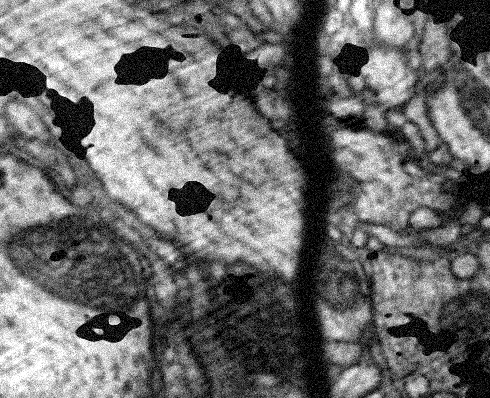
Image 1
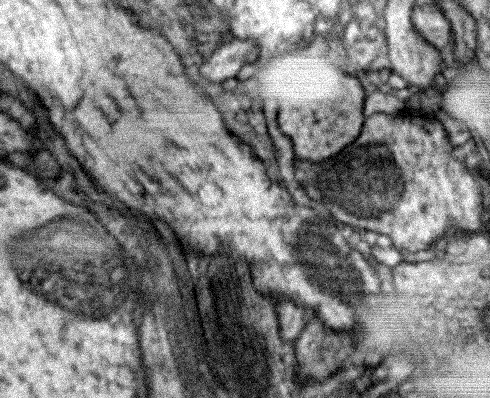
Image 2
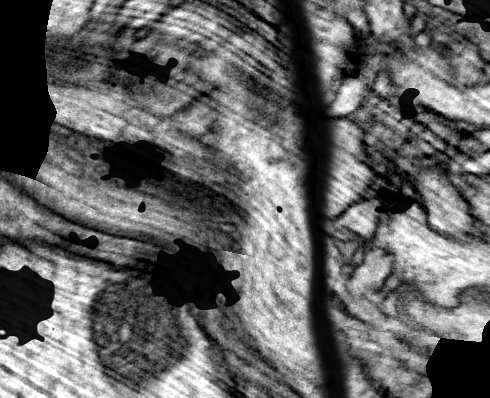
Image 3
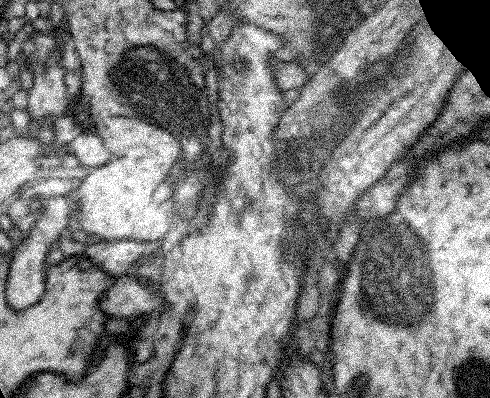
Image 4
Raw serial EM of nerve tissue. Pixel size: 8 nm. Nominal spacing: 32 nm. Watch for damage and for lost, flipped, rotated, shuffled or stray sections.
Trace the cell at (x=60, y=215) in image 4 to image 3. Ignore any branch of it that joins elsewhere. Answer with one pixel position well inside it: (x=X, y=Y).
(x=447, y=213)

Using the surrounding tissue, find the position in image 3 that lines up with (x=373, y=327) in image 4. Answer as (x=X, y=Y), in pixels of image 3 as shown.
(x=175, y=369)

